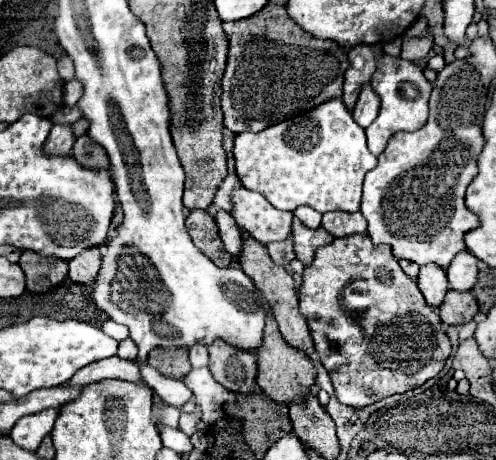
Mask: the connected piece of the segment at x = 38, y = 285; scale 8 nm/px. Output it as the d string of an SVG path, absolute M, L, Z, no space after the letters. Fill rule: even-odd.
M24 250L18 264L26 274L26 286L32 292L46 292L48 288L58 286L68 274L68 264L64 260L56 258L56 262L52 262L32 250Z

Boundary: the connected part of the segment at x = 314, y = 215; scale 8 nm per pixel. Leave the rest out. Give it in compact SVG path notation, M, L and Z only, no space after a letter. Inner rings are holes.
M300 206L294 210L294 216L308 228L320 228L320 220L322 220L322 214L316 212L314 208L306 208L306 206Z

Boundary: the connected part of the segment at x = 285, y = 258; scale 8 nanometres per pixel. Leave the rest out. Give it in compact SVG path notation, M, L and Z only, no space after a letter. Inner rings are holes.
M288 236L286 240L280 240L280 242L270 242L266 248L268 248L270 258L280 266L288 266L288 262L294 260L294 240L292 240L292 236Z

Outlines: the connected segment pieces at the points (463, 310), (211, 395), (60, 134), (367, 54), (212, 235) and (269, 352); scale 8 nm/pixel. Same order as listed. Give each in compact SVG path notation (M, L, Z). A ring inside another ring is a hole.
M454 290L446 292L446 298L438 308L442 322L452 326L470 322L476 312L478 312L478 304L472 292L454 292Z
M206 366L192 368L184 376L184 384L192 390L192 394L196 398L196 404L200 406L202 420L222 426L226 422L222 404L228 402L228 400L234 400L234 396L222 384L218 384L212 378L212 374L210 374L210 370Z
M52 126L42 150L44 154L48 156L68 156L70 150L72 150L72 144L74 144L74 136L72 136L72 130L70 126Z
M354 46L348 52L348 62L350 62L350 66L344 74L342 100L344 100L346 108L352 110L358 100L360 90L370 84L370 78L376 72L376 64L378 64L376 50L372 46Z
M190 210L186 218L186 228L190 232L192 242L196 244L198 250L202 250L202 254L206 254L218 266L230 264L232 256L224 250L216 222L208 210Z
M272 310L266 312L266 328L264 328L264 338L262 338L262 346L258 350L254 350L254 354L258 356L258 376L256 376L256 384L268 394L272 396L272 400L276 402L294 402L294 400L302 400L310 386L314 384L314 378L316 378L316 370L310 362L310 358L300 352L300 348L294 348L290 346L280 330L278 330L278 324L274 320L274 314Z

